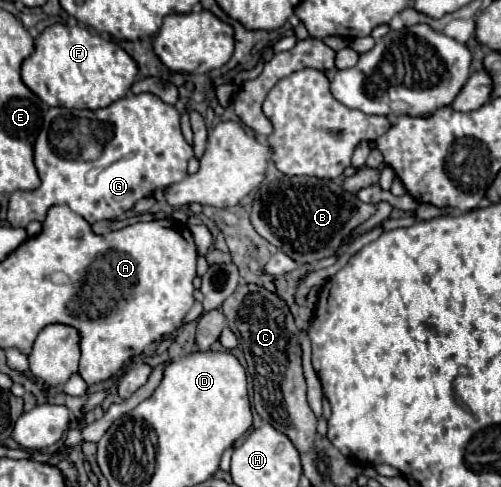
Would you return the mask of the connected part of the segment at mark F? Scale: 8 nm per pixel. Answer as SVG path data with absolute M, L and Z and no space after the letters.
M61 23L47 27L35 39L35 51L21 65L23 83L49 107L101 109L129 91L137 77L137 63L113 41L83 27L69 29Z

